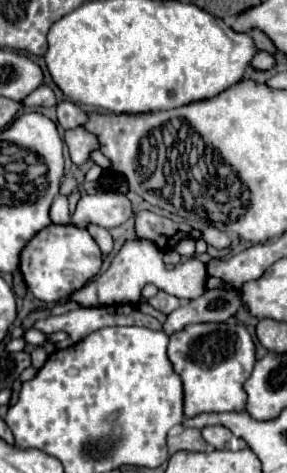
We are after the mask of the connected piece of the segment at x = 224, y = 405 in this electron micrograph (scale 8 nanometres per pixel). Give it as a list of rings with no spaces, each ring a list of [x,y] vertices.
[[[227,321],[187,325],[187,329],[181,329],[179,333],[171,335],[169,359],[183,379],[185,417],[195,417],[211,411],[239,413],[245,409],[247,393],[243,389],[243,383],[249,379],[257,359],[255,343],[241,323]]]

